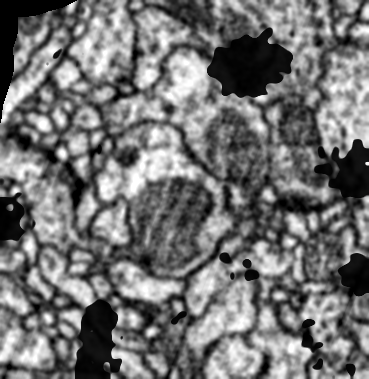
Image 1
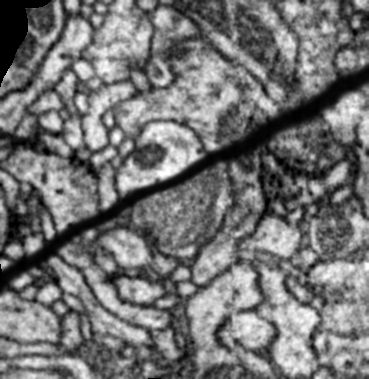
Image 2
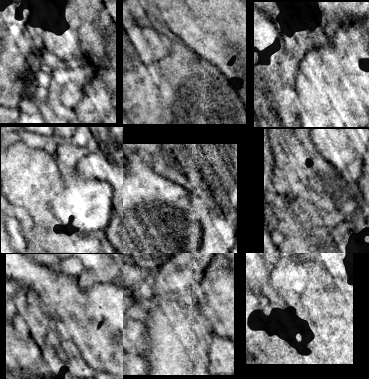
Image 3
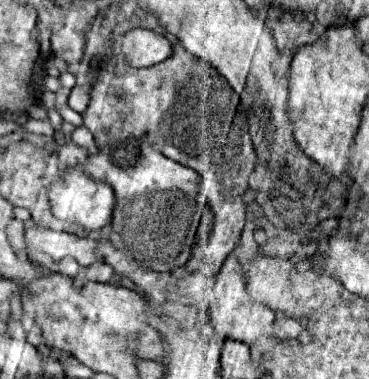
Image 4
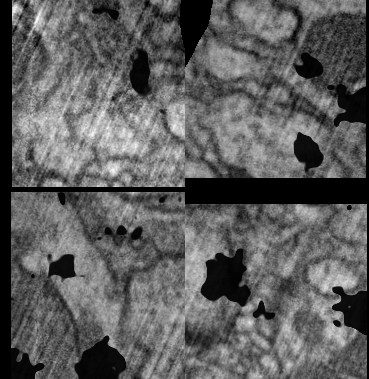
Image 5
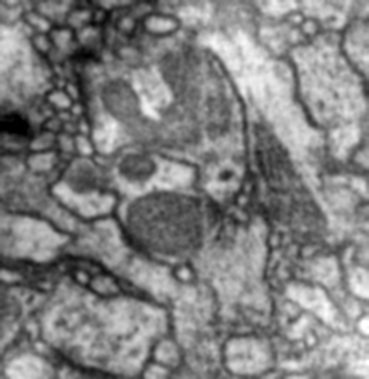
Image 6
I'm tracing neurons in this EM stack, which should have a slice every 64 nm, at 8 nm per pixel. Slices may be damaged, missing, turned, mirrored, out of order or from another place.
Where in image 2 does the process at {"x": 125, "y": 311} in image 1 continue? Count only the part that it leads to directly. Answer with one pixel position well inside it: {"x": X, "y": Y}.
{"x": 138, "y": 291}

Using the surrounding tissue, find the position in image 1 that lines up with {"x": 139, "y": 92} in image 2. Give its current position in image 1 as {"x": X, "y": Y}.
{"x": 121, "y": 91}

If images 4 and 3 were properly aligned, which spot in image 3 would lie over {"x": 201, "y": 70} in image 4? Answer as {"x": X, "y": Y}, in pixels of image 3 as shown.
{"x": 201, "y": 68}

